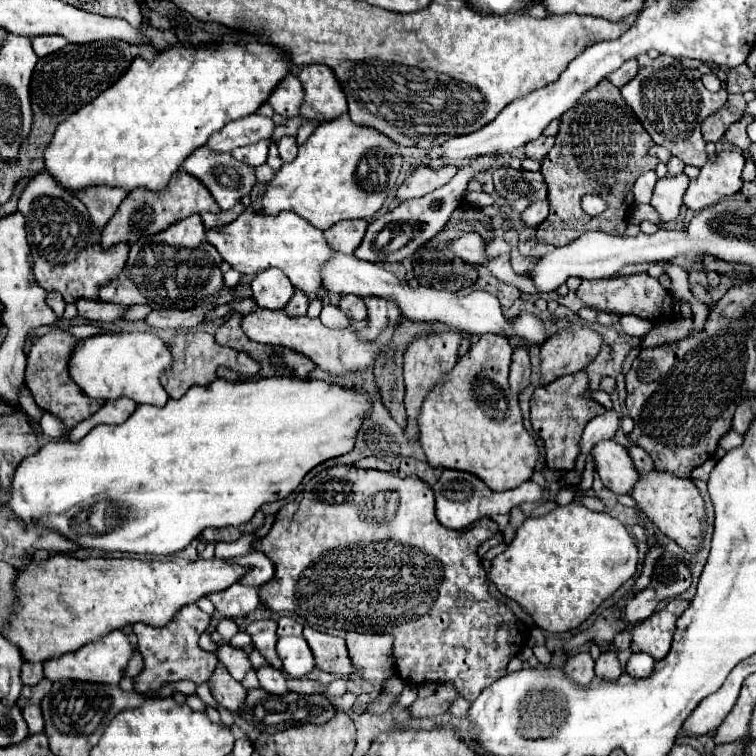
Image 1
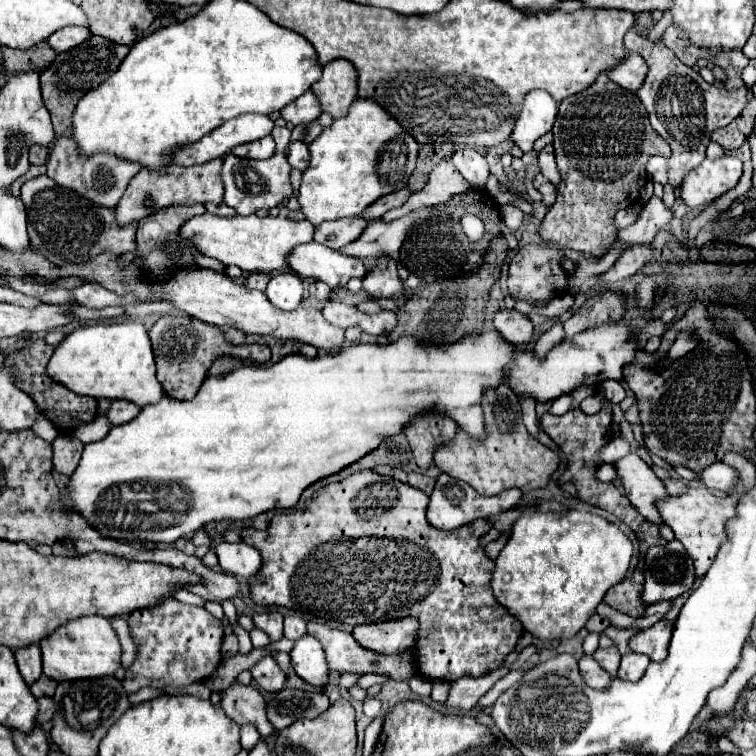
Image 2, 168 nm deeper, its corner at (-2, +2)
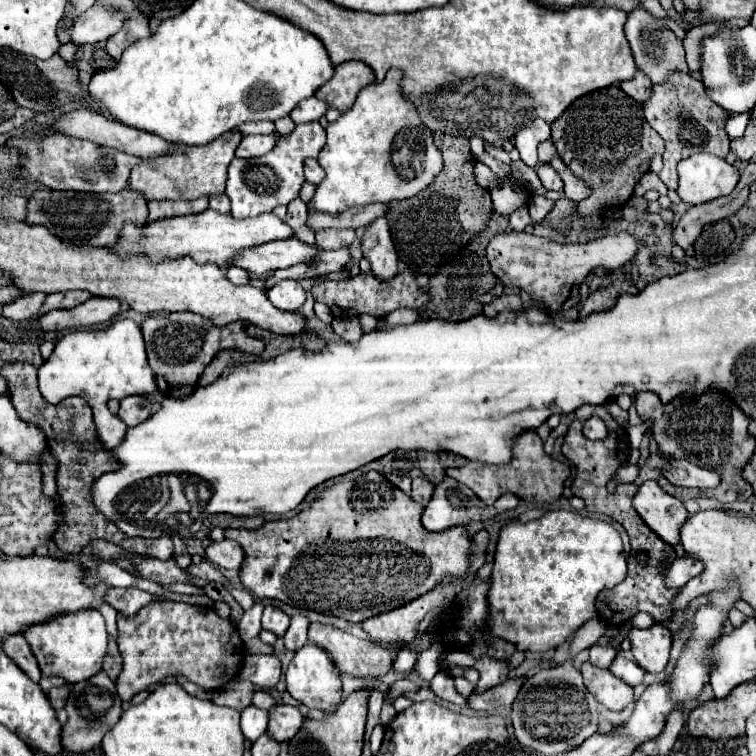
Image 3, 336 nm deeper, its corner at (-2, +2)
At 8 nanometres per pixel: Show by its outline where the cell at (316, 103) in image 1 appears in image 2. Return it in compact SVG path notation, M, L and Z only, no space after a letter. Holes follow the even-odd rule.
M334 60L330 64L324 66L324 74L322 78L312 86L312 92L316 94L316 98L320 100L322 104L322 110L332 114L334 118L340 118L340 116L346 116L348 114L348 108L350 104L356 100L356 68L352 68L350 62L346 60Z

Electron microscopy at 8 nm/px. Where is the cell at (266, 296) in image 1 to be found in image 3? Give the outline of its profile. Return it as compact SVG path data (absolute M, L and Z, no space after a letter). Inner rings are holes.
M282 280L276 286L272 286L266 294L276 308L288 310L288 312L296 312L306 300L304 288L296 280Z

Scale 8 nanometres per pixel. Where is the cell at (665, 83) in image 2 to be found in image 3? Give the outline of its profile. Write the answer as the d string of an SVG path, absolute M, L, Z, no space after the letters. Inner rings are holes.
M672 72L662 84L654 84L652 96L642 104L644 116L648 124L664 138L666 152L664 152L664 168L658 174L660 180L668 188L678 186L678 174L676 164L692 154L698 152L710 152L720 158L726 158L730 148L730 138L726 134L726 122L730 118L730 112L718 106L714 100L710 100L706 86L700 80L694 80L688 72ZM718 110L718 116L716 116Z

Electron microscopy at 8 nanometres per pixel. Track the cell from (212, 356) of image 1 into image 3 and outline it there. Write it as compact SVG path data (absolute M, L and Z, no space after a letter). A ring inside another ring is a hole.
M190 312L150 316L142 322L142 334L146 342L148 362L156 376L158 390L170 398L190 396L196 390L200 374L220 350L234 348L234 350L242 350L248 354L256 354L256 356L264 352L264 342L250 338L244 332L242 322L234 322L234 324L220 328L220 326L214 326L210 320L204 320L202 316L196 316Z

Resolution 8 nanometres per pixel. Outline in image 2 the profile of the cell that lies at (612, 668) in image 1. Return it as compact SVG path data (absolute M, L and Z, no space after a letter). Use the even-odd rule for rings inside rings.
M610 646L610 648L598 648L592 658L596 658L596 662L610 674L610 676L616 676L616 670L620 666L620 652L616 646Z

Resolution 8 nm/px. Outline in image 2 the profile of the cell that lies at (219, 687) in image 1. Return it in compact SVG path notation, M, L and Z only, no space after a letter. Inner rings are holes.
M238 684L230 686L222 694L220 706L238 726L254 724L258 728L258 732L262 734L262 738L276 732L276 728L272 728L272 724L268 724L268 716L264 712L266 700L252 686L238 686Z

